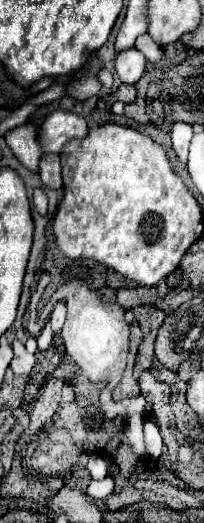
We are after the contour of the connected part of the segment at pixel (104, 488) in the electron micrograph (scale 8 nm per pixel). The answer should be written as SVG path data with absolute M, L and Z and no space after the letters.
M106 477L106 479L100 479L100 481L90 481L90 485L88 485L88 495L92 497L92 499L104 499L104 497L108 497L110 493L112 493L112 479L110 477Z

